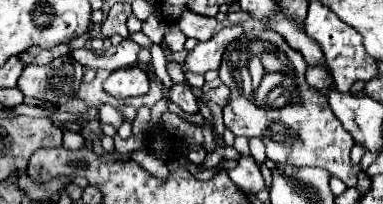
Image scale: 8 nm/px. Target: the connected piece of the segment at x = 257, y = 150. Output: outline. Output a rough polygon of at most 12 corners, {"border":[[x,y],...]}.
{"border":[[259,138],[249,140],[251,156],[265,162],[265,146]]}

